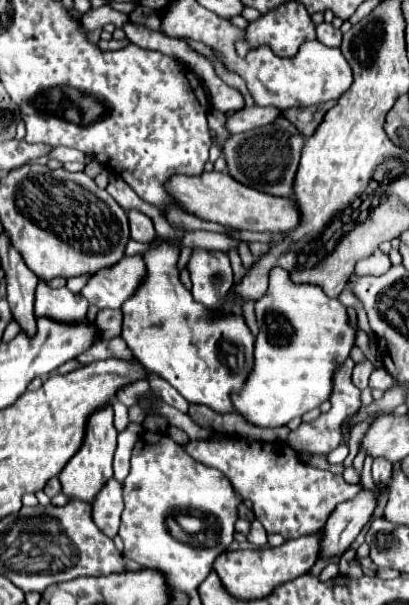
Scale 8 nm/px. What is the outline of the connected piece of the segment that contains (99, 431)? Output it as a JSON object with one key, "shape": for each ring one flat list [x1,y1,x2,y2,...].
{"shape":[[109,405,107,409,101,409,99,413,91,415,91,421,87,423,87,437,85,437,81,449,71,457,71,461,59,473,61,493,67,495,71,501,93,503,95,495,103,489,107,479,113,477,113,465,111,463,113,463,115,445,117,445,117,429,113,425,113,409]]}

